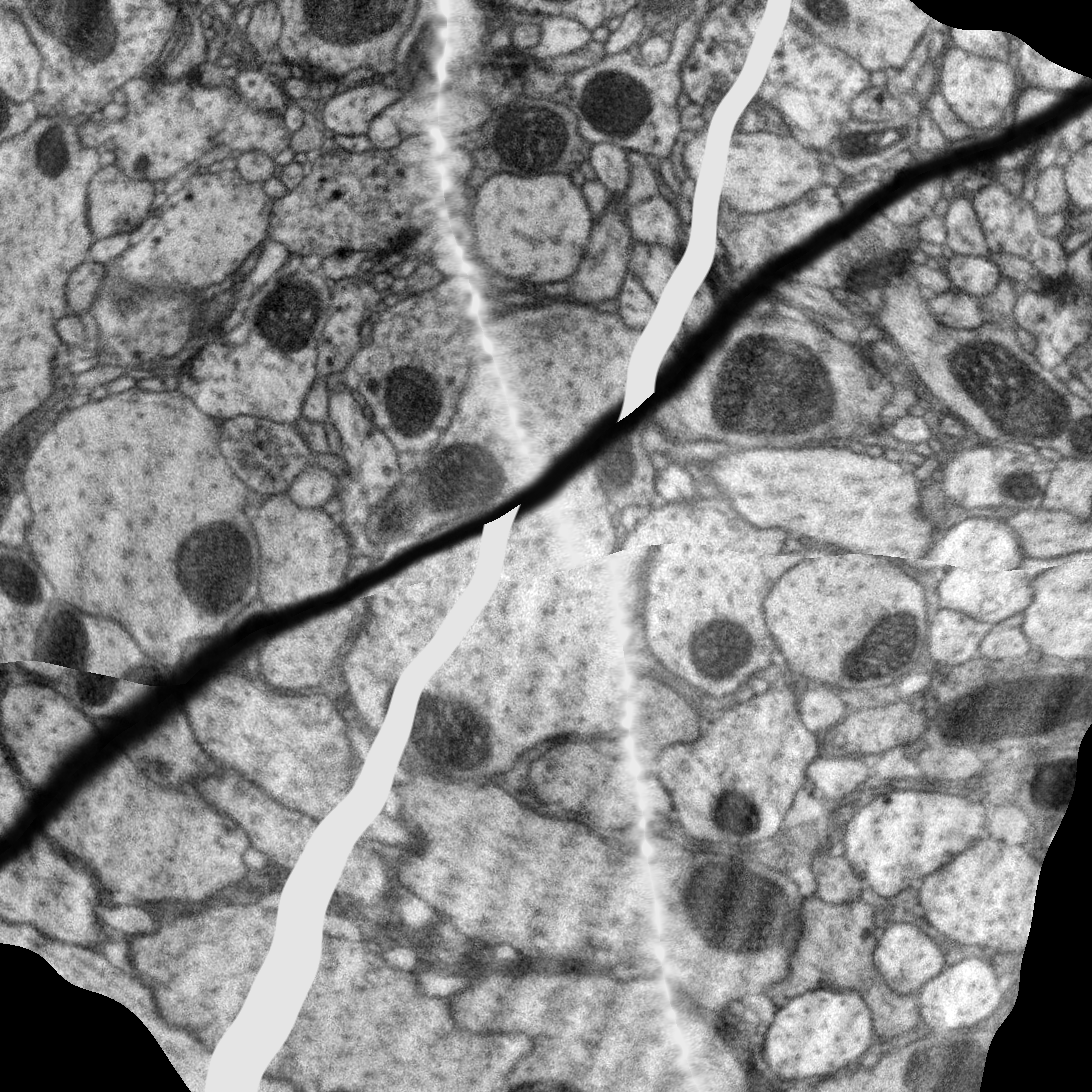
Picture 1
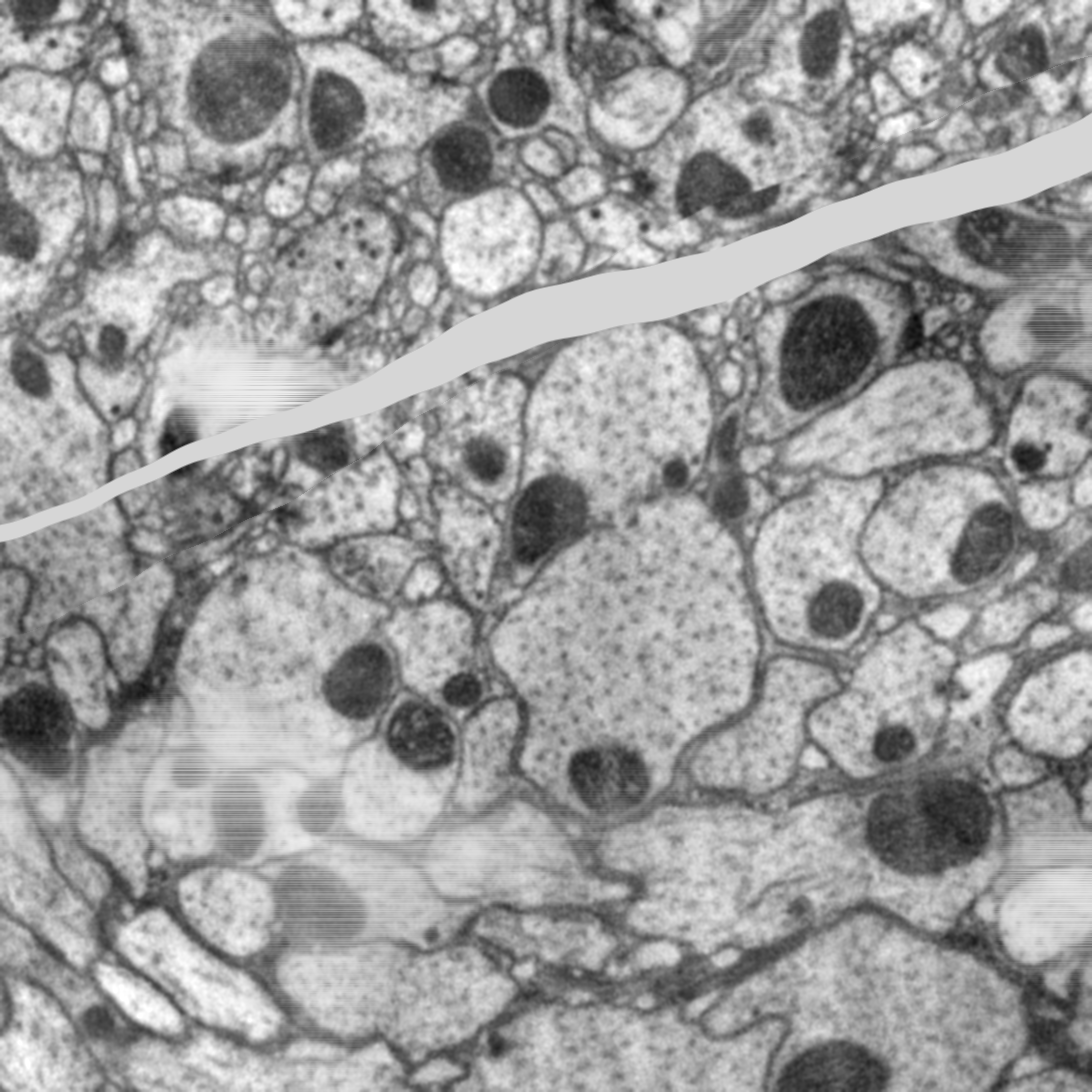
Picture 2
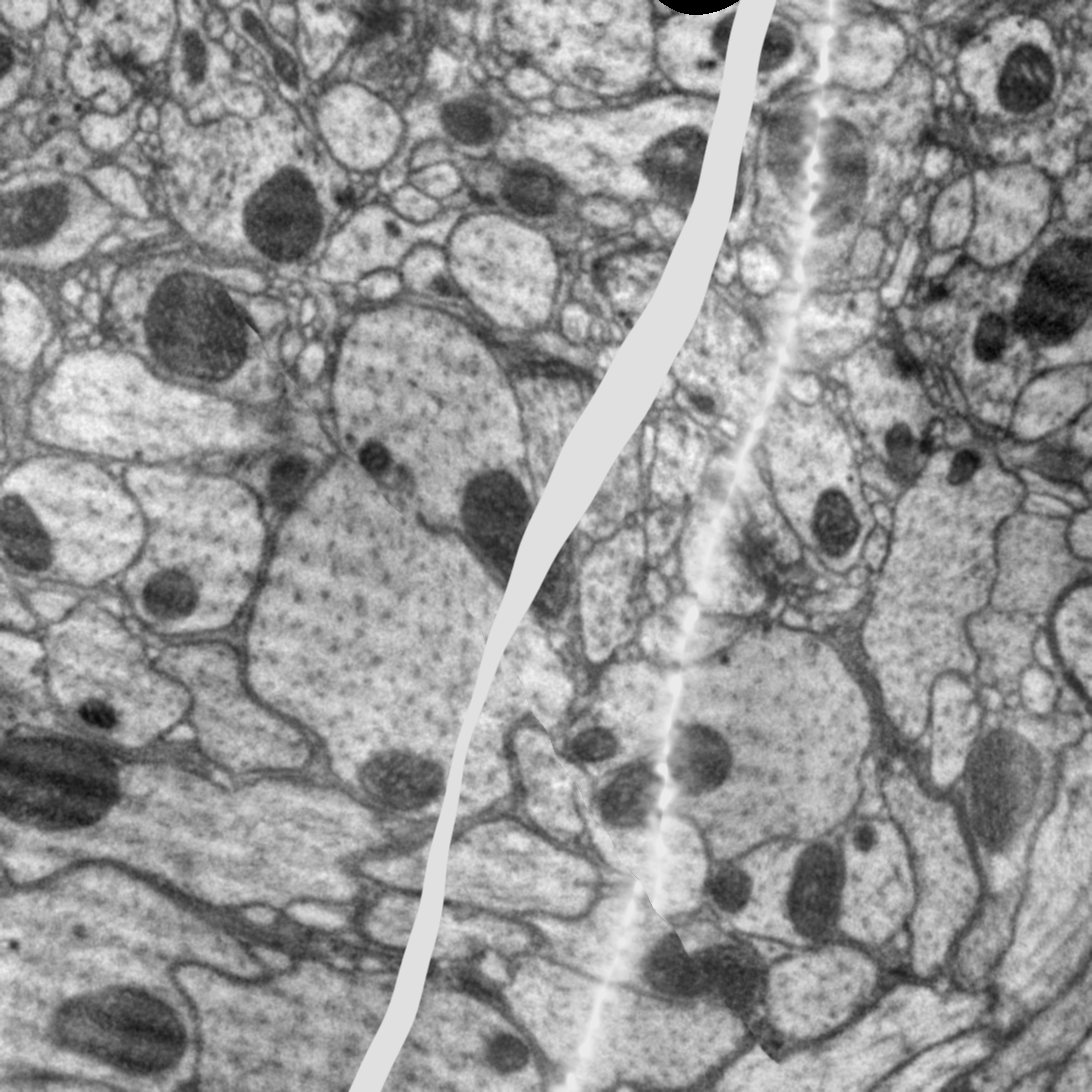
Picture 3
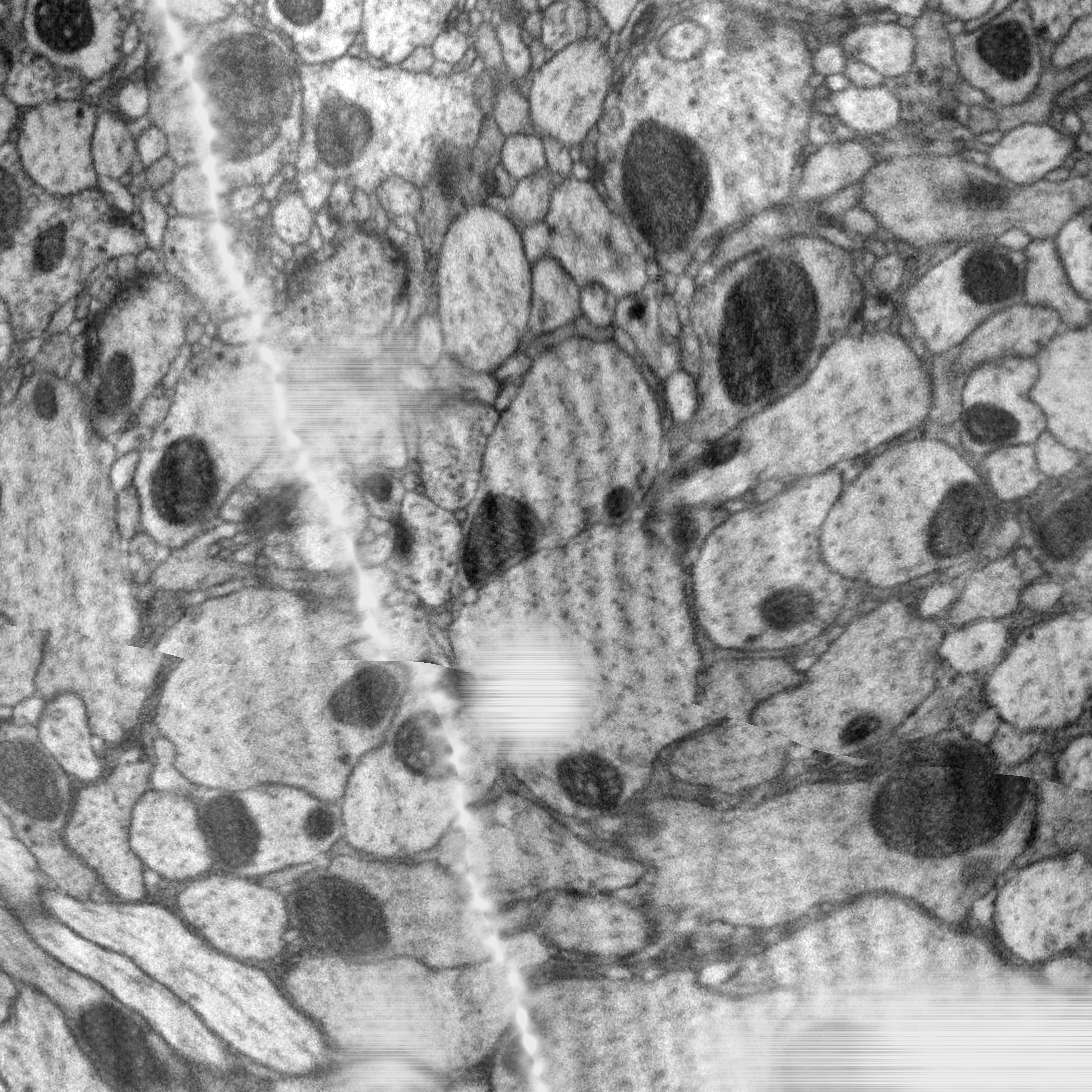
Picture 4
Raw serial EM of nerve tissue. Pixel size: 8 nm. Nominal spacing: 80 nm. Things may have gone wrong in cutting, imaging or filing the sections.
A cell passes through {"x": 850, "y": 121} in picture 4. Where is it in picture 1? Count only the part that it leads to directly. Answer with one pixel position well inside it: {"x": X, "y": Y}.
{"x": 975, "y": 277}

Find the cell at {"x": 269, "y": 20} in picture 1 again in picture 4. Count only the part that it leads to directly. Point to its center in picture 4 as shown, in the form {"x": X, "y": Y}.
{"x": 191, "y": 196}

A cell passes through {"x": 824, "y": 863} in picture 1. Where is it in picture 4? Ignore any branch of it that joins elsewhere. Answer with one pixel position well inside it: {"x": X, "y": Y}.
{"x": 1012, "y": 748}

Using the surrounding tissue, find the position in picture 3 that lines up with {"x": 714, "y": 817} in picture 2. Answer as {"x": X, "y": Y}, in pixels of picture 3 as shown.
{"x": 281, "y": 796}

